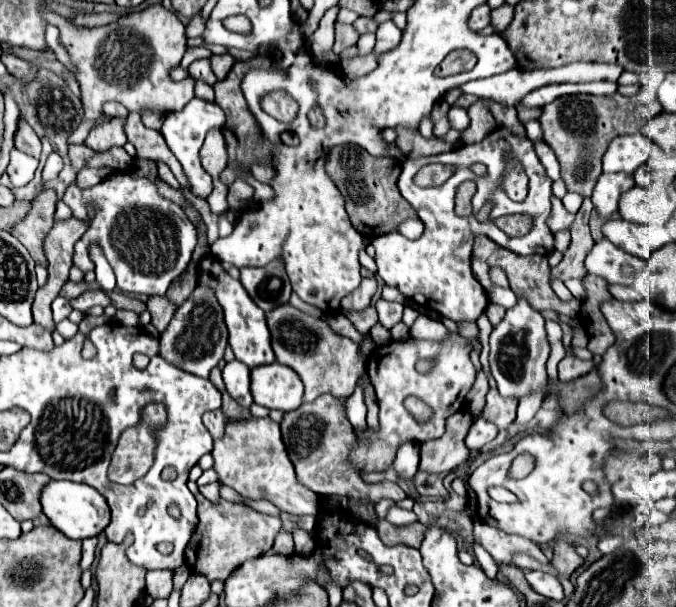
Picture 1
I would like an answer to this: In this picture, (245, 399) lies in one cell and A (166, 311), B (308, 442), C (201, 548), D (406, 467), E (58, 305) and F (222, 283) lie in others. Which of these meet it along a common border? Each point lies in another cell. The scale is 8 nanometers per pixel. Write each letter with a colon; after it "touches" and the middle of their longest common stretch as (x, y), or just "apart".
A: apart
B: apart
C: apart
D: apart
E: apart
F: touches (243, 363)

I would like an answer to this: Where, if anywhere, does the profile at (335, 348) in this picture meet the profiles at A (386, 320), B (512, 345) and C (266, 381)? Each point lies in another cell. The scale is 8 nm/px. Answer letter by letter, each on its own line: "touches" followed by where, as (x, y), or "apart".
A: apart
B: apart
C: touches (296, 374)

